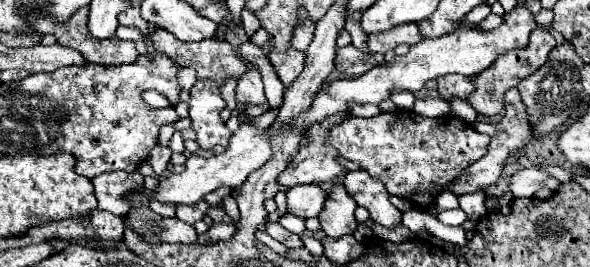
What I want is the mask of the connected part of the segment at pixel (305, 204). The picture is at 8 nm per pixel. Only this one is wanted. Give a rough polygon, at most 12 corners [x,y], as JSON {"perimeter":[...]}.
{"perimeter":[[318,184],[286,192],[288,212],[312,218],[326,204],[328,192]]}

